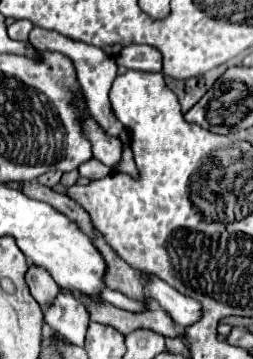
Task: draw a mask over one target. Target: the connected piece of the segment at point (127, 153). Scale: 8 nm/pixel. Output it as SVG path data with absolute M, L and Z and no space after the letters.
M126 143L122 145L122 161L118 161L116 171L124 171L124 173L130 173L132 177L138 177L138 171L136 171L136 165L134 165L134 159L132 159L132 151Z

